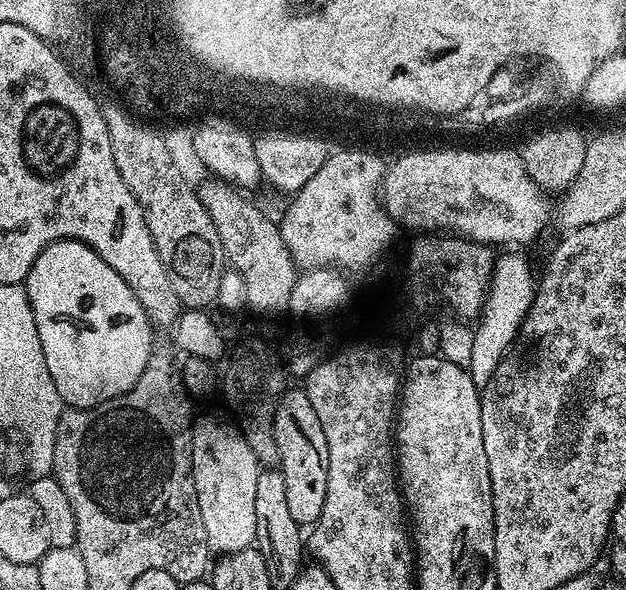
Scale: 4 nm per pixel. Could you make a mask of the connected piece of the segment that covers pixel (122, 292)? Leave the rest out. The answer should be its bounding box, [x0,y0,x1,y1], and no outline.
[23,240,155,410]

